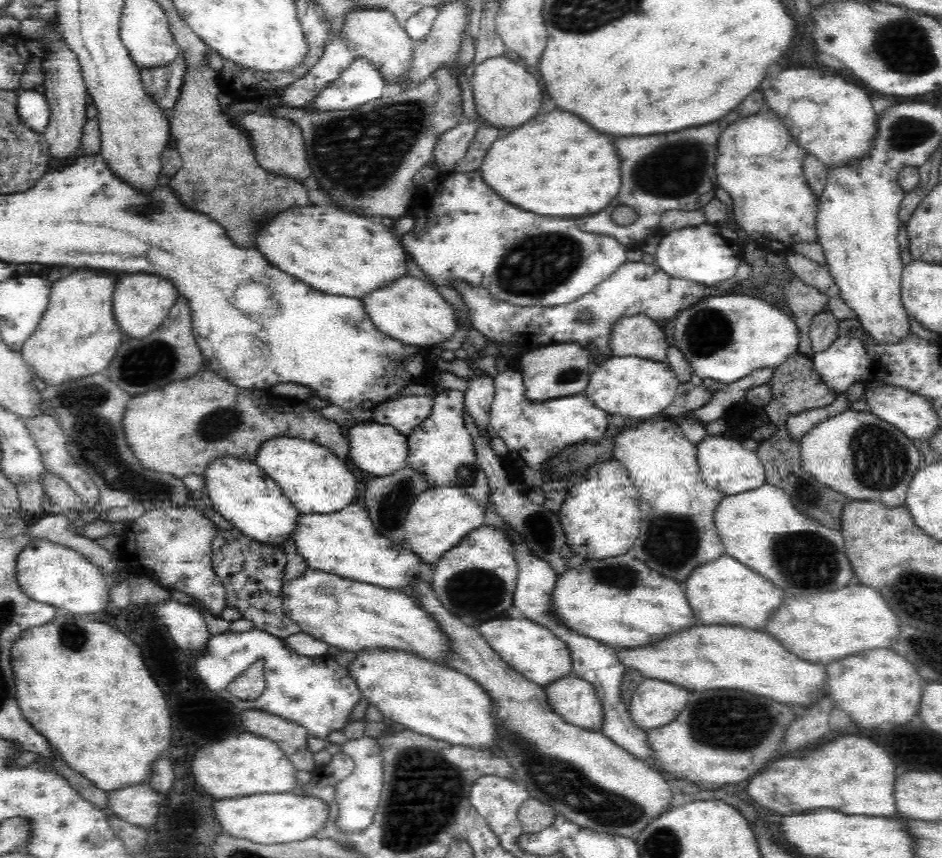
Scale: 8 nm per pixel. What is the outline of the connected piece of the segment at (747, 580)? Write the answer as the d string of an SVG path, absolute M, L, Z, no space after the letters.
M725 552L692 570L690 576L681 582L681 586L692 617L708 626L740 625L759 630L764 626L768 612L772 612L785 595L774 582Z

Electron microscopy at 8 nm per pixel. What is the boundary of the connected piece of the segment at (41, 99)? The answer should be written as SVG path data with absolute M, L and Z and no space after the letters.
M18 86L16 96L21 119L34 130L43 132L48 122L48 114L50 114L50 106L45 95L38 93L35 89Z

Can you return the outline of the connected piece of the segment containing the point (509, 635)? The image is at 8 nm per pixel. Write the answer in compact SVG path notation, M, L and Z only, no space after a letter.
M510 617L504 618L504 620L480 622L477 627L494 652L498 653L506 664L538 686L544 687L572 672L571 652L567 644L550 629L531 619L512 619Z

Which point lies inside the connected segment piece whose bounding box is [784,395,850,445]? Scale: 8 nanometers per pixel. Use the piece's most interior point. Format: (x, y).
(797, 425)

